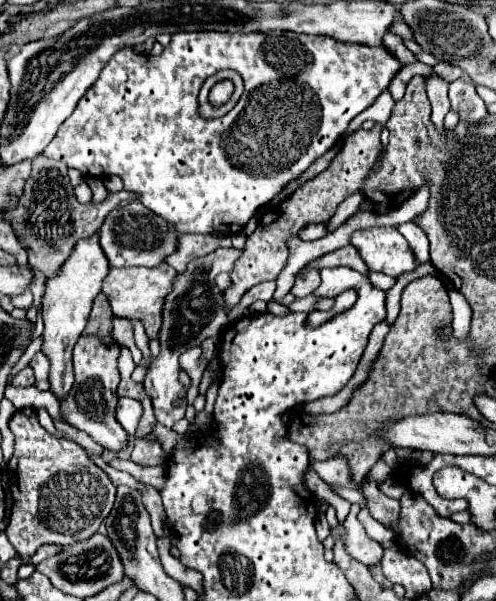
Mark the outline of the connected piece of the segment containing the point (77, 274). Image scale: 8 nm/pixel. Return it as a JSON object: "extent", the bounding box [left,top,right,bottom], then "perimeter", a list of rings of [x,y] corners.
{"extent":[41,235,109,401],"perimeter":[[[93,235],[91,239],[83,239],[83,243],[79,243],[79,247],[75,247],[75,251],[71,253],[71,259],[67,259],[67,263],[63,263],[63,271],[59,271],[59,275],[55,275],[55,279],[47,281],[47,291],[45,291],[42,302],[45,331],[41,335],[41,339],[43,339],[41,351],[51,363],[51,369],[49,369],[51,393],[59,401],[67,399],[67,395],[75,383],[71,351],[87,325],[91,303],[97,297],[97,293],[101,291],[101,281],[107,273],[109,273],[109,263],[107,263],[107,257],[103,257],[103,251],[99,247],[99,235]]]}

